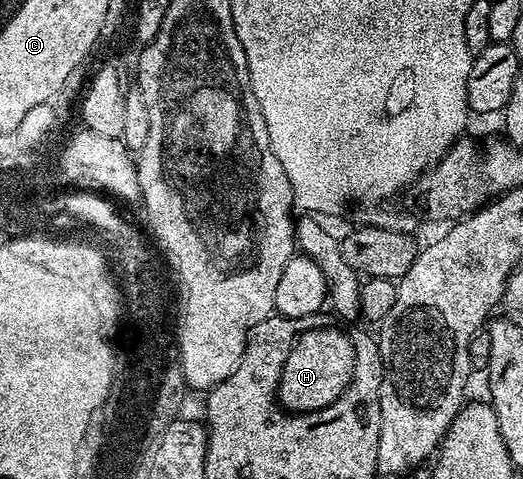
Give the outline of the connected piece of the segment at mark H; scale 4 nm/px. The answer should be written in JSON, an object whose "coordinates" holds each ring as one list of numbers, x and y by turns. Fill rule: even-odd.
{"coordinates":[[326,325,308,330,296,338,278,382,279,406,291,414,306,414,326,408,351,383,355,372,355,347,349,334]]}

